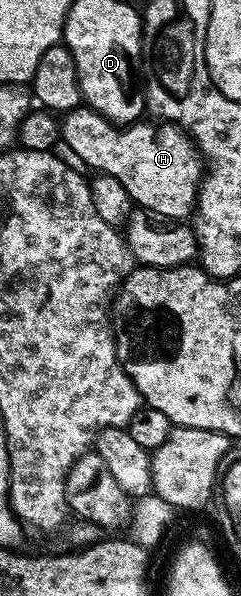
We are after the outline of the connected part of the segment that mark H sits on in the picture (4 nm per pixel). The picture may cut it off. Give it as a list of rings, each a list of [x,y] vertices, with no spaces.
[[[86,104],[65,113],[59,125],[63,145],[68,145],[69,152],[77,158],[75,161],[85,162],[96,174],[114,176],[137,207],[173,220],[184,220],[195,211],[200,180],[206,170],[195,142],[180,126],[163,120],[141,120],[118,126]]]

